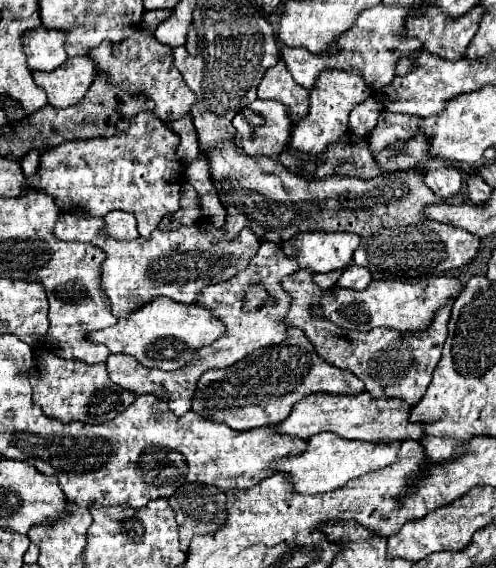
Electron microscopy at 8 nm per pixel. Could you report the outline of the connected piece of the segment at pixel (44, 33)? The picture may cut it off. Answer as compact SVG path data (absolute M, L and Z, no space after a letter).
M44 26L32 28L22 36L24 52L30 70L54 70L66 60L66 36L62 30L48 30Z

